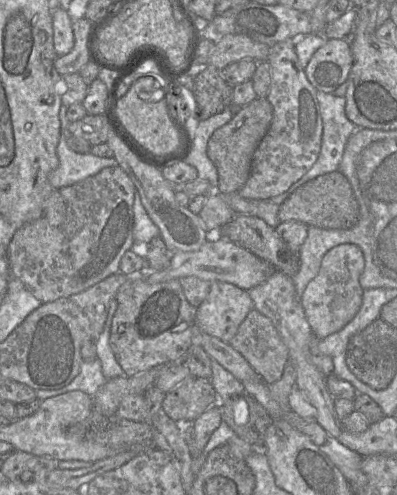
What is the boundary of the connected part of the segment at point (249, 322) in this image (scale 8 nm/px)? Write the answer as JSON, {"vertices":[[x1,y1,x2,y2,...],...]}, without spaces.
{"vertices":[[253,308,229,345,239,352,267,384,278,381,289,361,289,351,272,321]]}

